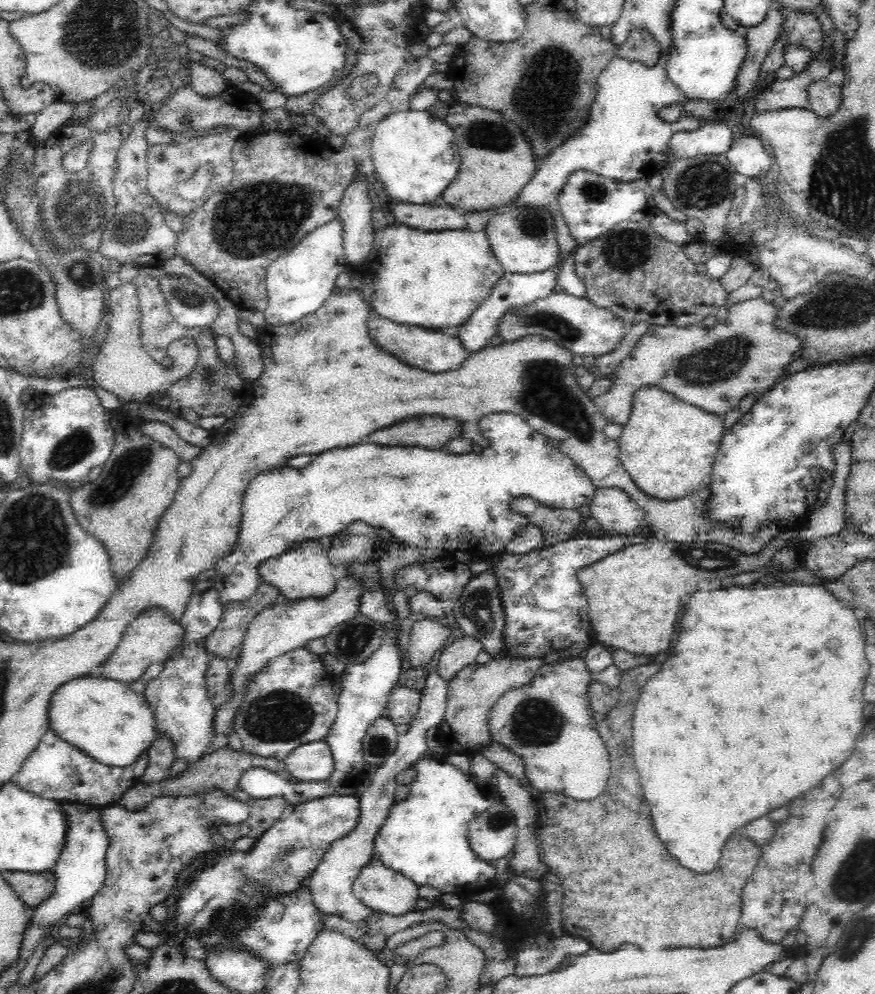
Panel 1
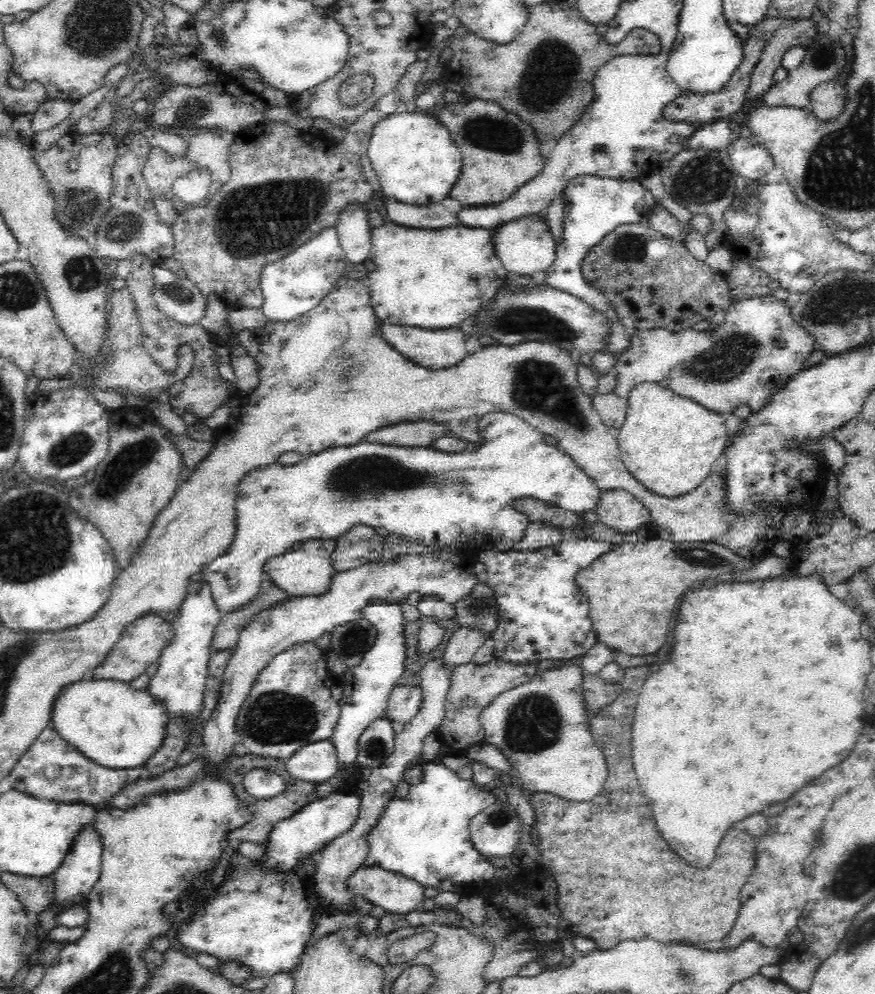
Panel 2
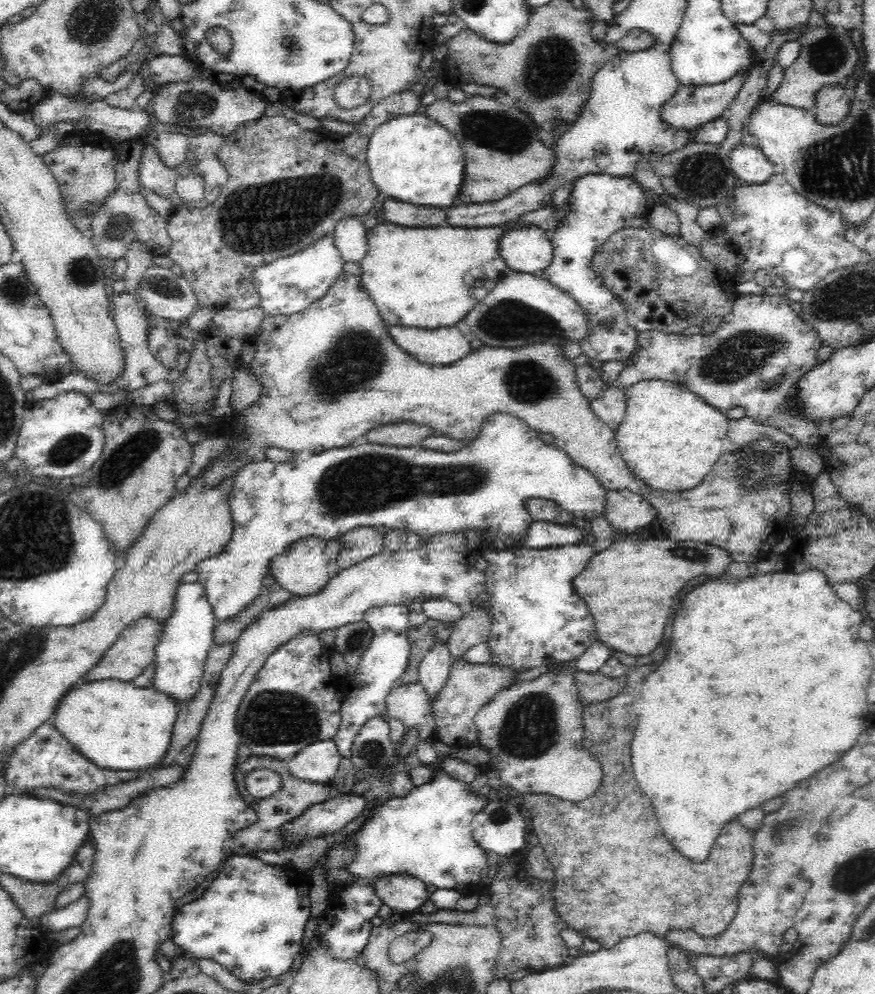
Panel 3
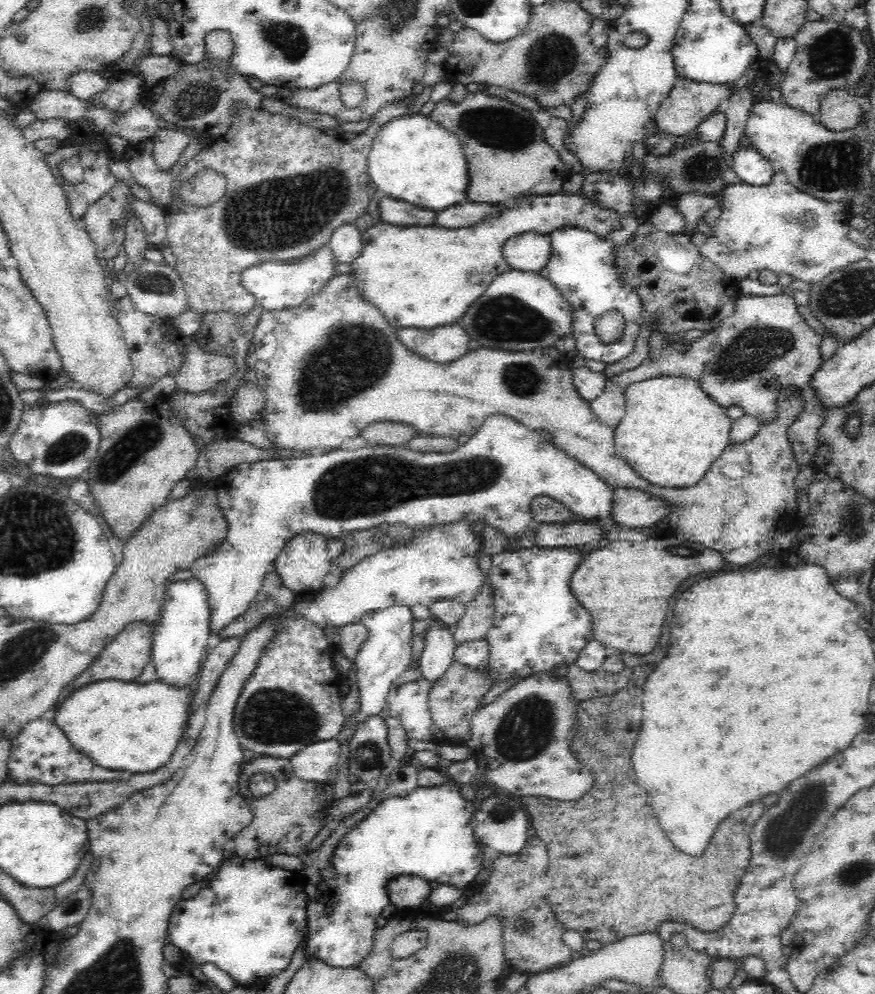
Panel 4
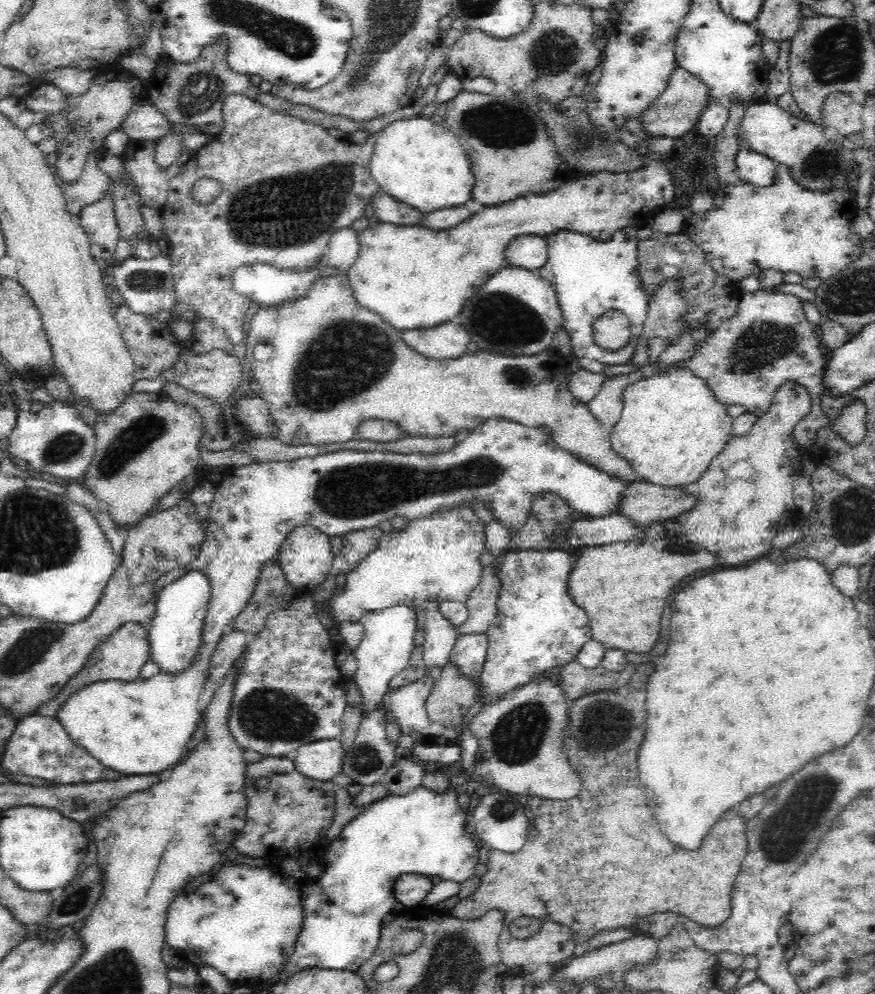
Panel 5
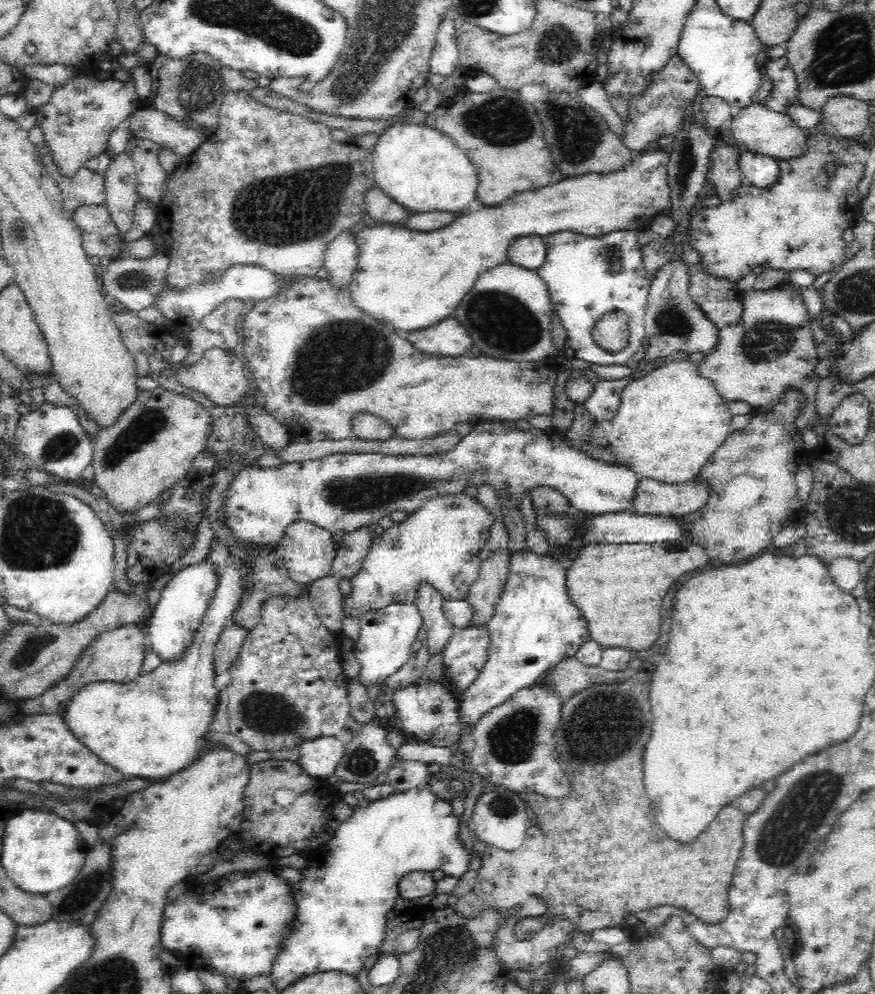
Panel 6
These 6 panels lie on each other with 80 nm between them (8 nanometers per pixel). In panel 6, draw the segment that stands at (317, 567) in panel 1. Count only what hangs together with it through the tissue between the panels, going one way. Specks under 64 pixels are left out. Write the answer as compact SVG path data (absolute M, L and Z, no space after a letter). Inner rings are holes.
M304 519L292 521L285 528L284 536L280 540L281 555L290 578L303 585L311 584L332 572L336 547L336 543L332 539L332 532Z

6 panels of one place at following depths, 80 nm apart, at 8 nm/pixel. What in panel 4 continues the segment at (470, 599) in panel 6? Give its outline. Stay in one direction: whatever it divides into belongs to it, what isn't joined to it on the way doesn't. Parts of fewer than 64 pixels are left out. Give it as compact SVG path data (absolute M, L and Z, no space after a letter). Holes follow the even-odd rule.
M487 577L473 600L464 604L466 615L456 626L452 626L454 641L486 639L495 620L495 590Z

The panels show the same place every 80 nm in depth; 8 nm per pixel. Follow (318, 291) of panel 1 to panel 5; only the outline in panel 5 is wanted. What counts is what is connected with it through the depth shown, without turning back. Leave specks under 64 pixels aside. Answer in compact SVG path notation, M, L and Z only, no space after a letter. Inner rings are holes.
M256 263L236 267L231 274L229 286L240 296L250 300L254 306L272 306L302 296L309 284L320 277L320 266L314 267L308 272L298 273L285 272L278 268L272 268L268 264Z

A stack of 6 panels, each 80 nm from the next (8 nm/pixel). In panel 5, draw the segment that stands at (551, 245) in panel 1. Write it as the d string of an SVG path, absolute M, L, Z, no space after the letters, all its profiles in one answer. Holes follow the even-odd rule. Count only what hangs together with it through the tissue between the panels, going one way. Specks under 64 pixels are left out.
M522 235L512 239L506 252L507 263L537 273L548 260L548 243L542 236Z

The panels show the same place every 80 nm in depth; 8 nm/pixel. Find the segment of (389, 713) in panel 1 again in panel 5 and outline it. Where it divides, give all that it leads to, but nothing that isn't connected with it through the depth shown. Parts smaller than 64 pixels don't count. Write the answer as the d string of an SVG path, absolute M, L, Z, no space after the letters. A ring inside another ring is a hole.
M425 675L412 684L406 684L402 688L393 690L390 696L391 716L398 720L400 730L406 736L411 736L416 742L424 745L450 746L457 744L460 733L453 726L445 726L442 723L434 722L428 716L425 706L428 696L432 694L432 688L436 684L436 679L432 676Z

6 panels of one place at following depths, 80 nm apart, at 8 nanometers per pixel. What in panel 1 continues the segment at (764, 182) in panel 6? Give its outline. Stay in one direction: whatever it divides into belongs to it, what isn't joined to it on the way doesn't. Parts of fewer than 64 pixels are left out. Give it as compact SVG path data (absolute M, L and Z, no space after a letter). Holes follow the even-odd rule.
M751 133L737 135L726 156L736 172L747 176L748 180L763 180L774 162L767 146Z

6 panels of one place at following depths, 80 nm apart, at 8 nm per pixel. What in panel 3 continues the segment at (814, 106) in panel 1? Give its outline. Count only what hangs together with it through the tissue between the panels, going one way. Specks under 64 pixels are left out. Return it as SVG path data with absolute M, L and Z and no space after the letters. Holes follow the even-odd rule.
M830 85L821 88L816 94L814 120L820 125L836 127L848 119L851 104L843 86Z

